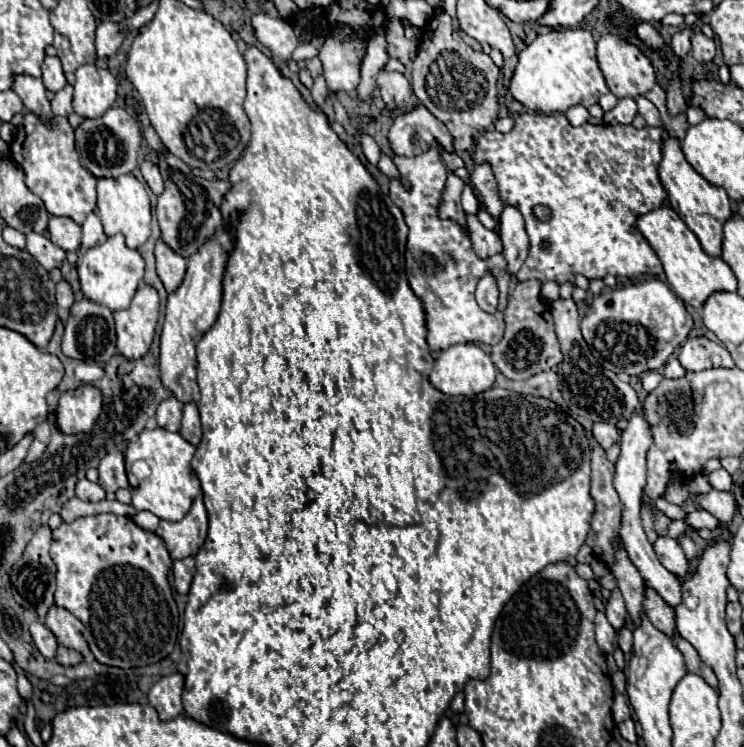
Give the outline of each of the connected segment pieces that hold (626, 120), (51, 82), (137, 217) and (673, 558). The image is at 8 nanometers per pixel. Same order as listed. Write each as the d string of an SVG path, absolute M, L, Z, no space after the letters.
M620 99L618 105L612 111L604 113L604 123L610 123L610 125L614 125L614 123L630 125L632 119L636 117L636 113L638 113L638 107L636 107L634 99Z
M46 57L44 59L44 63L42 63L42 83L52 93L64 89L66 77L64 77L64 71L62 71L58 57Z
M122 175L116 179L98 179L98 217L102 221L106 237L122 233L126 237L126 247L138 249L150 237L150 197L146 187L134 175Z
M658 537L656 543L654 543L654 551L656 551L656 557L660 559L660 563L670 571L674 573L676 577L684 577L688 575L688 559L682 551L682 547L676 543L676 539L670 539L670 537Z

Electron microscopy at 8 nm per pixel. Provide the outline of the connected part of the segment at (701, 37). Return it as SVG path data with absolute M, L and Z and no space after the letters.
M694 33L694 37L692 37L692 55L700 63L710 63L716 55L714 39L708 39L704 33Z

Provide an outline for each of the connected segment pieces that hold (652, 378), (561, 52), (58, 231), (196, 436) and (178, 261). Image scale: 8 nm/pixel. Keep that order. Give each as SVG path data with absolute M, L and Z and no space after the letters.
M648 371L648 373L642 377L642 387L644 387L646 391L652 391L652 389L658 387L658 383L660 383L662 379L664 379L664 377L662 377L658 371Z
M560 29L538 35L518 53L518 65L508 89L516 101L536 113L564 113L572 105L592 107L608 93L608 85L596 63L596 41L592 33L586 29Z
M50 215L48 221L48 231L50 231L50 241L64 251L76 251L80 247L80 225L74 223L70 217L56 217Z
M186 403L184 405L184 417L182 417L180 433L188 443L192 443L192 445L200 443L202 427L200 427L200 415L198 415L198 405L196 403Z
M162 239L156 241L154 255L156 255L156 271L158 271L158 277L162 279L166 291L172 293L172 289L176 289L176 285L180 285L180 281L184 279L186 259L182 255L174 253Z

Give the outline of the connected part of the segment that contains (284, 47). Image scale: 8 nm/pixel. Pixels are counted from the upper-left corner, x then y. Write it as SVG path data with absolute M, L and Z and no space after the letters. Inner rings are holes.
M258 13L252 17L252 29L256 39L280 59L288 59L290 53L298 47L296 33L288 21Z

